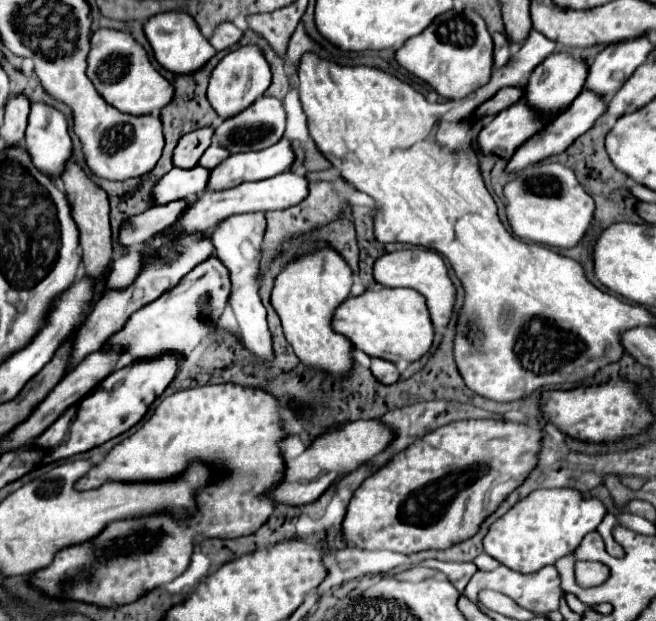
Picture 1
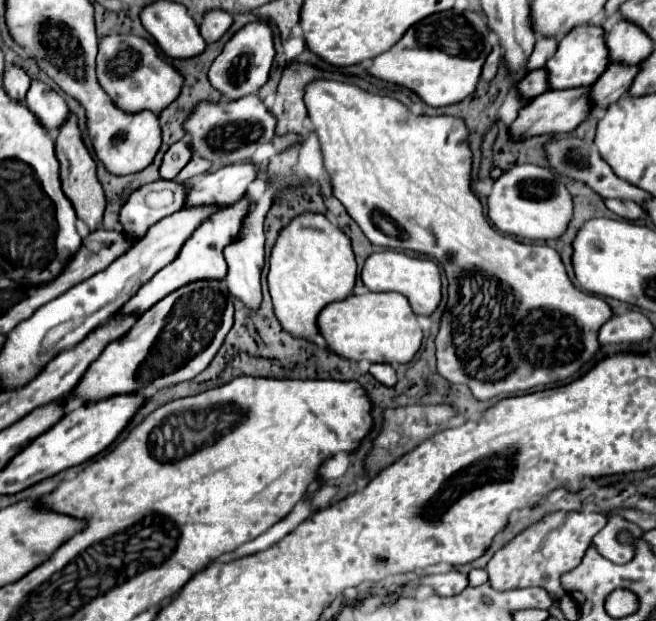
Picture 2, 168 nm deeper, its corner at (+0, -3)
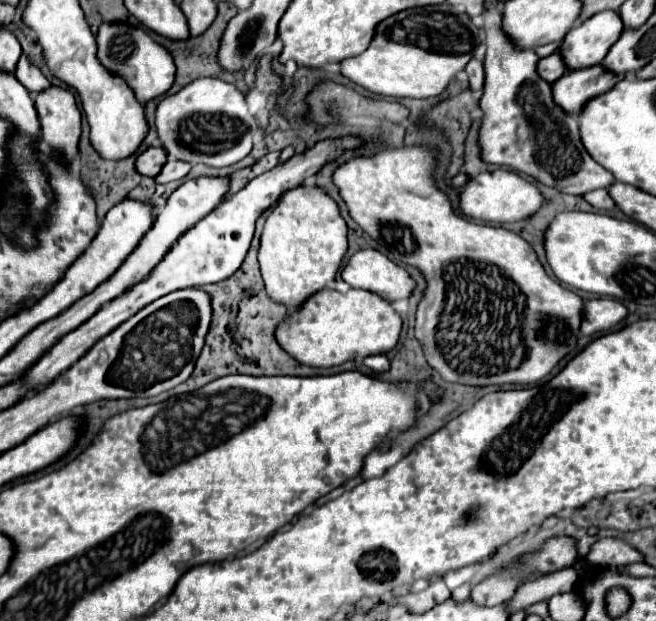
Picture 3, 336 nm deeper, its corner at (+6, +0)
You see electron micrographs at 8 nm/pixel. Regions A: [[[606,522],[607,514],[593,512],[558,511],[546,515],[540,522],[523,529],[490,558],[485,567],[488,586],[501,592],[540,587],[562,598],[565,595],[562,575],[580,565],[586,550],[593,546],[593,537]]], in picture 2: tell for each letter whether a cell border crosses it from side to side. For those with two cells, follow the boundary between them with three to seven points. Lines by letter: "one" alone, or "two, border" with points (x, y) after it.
A: one

